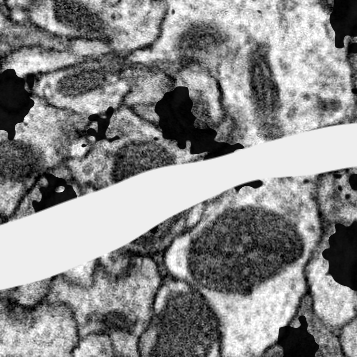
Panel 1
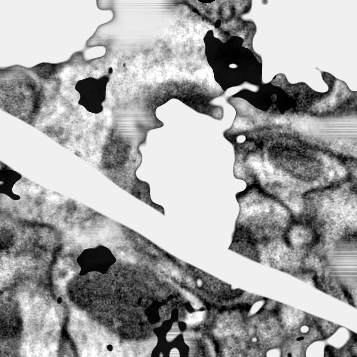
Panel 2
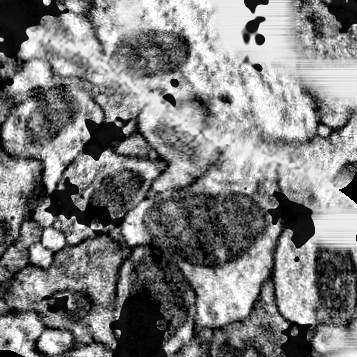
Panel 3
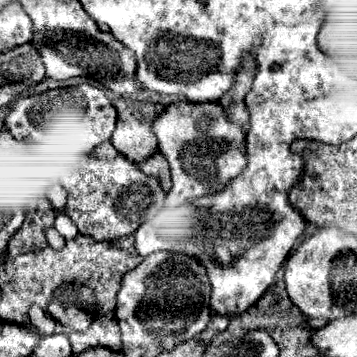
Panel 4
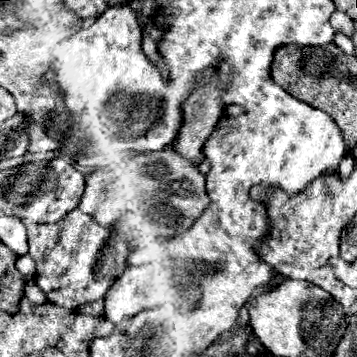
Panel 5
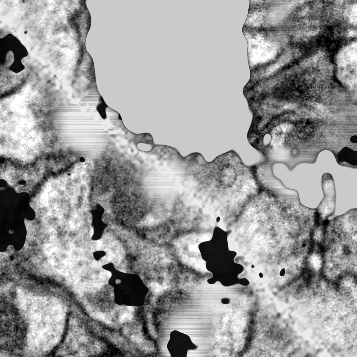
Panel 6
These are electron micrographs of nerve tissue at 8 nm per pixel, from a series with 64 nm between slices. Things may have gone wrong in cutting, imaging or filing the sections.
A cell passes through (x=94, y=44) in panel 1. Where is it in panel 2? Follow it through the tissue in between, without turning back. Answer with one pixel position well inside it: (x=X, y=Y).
(x=302, y=123)

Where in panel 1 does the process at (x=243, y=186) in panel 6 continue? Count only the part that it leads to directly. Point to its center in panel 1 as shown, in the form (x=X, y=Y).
(x=148, y=83)

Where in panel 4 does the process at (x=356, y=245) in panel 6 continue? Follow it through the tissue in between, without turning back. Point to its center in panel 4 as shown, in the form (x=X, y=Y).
(x=41, y=215)

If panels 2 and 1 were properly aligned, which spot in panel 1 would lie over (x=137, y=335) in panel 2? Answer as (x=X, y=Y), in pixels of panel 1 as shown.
(x=234, y=290)

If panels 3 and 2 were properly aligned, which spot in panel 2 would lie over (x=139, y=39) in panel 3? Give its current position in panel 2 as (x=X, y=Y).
(x=191, y=88)

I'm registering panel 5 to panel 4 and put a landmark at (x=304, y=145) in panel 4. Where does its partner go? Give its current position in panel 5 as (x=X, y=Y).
(x=262, y=195)

